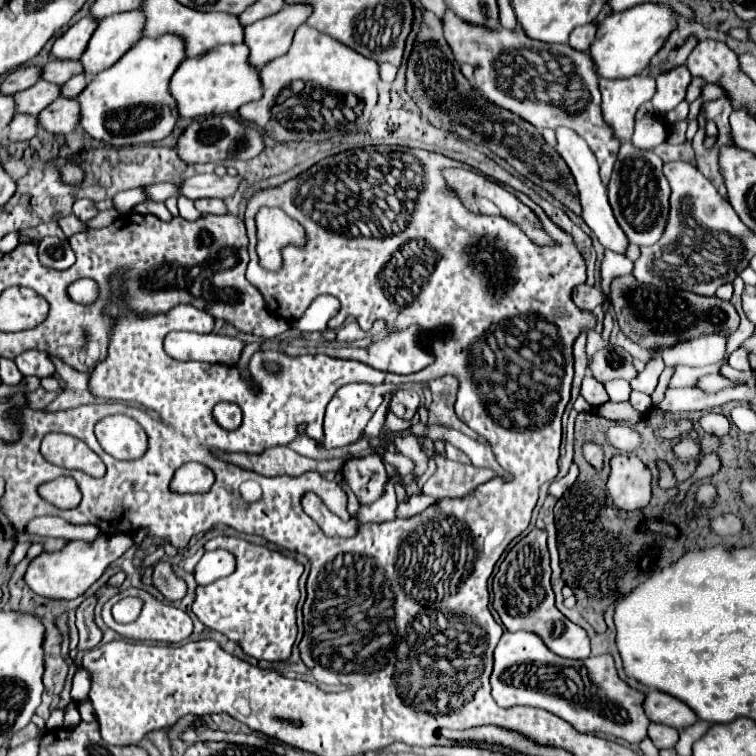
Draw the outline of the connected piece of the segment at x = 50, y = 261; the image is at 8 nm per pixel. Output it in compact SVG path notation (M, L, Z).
M46 236L38 244L38 258L44 266L56 268L56 270L66 270L76 262L74 250L70 248L68 240Z

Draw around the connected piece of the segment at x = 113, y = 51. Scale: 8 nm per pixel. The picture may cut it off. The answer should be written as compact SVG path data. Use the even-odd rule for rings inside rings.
M120 12L100 22L80 62L86 74L98 74L118 62L144 34L144 12Z

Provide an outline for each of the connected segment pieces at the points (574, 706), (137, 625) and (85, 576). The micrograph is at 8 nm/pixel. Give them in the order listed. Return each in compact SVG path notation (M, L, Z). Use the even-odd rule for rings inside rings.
M504 632L494 650L494 672L490 678L492 698L498 706L536 706L556 714L578 732L608 734L630 744L642 742L650 720L644 714L644 694L620 680L610 654L586 660L560 658L532 632Z
M128 588L128 590L122 590L122 592L118 592L116 596L112 596L112 598L104 604L104 608L102 608L102 618L104 618L104 624L106 624L108 628L112 628L112 630L118 632L120 636L132 638L132 640L158 640L158 642L174 642L174 644L176 644L176 642L182 642L184 638L188 638L188 636L192 634L192 620L190 620L190 616L188 616L184 610L178 610L176 606L172 606L172 604L168 604L168 602L156 600L150 592L146 592L146 590L142 590L142 588ZM128 596L138 596L138 598L142 598L142 600L144 600L144 608L142 608L140 616L138 616L134 622L130 622L130 624L120 624L120 622L116 622L114 616L112 616L112 606L114 606L118 600L128 598Z
M128 534L100 536L94 542L70 540L62 550L42 552L38 558L34 558L26 572L26 584L36 594L46 596L46 598L64 598L64 600L78 598L104 574L104 570L114 560L118 560L122 554L126 554L126 550L130 550L132 546L134 546L134 540Z

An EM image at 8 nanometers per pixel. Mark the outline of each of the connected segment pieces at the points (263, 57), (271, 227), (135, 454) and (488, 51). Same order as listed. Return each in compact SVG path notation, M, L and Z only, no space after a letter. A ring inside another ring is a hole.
M286 4L280 12L264 18L264 20L258 20L250 26L246 26L246 46L250 48L250 62L256 66L256 68L262 68L264 64L268 64L270 60L278 58L278 56L284 56L292 44L292 38L294 38L294 32L300 24L304 24L308 20L308 16L312 14L312 6L310 4Z
M260 208L256 214L258 228L258 256L266 270L278 270L282 264L280 250L284 246L304 244L304 228L282 210Z
M108 416L96 424L96 438L100 446L118 460L138 460L148 450L148 436L144 428L128 416Z
M452 10L446 12L444 16L444 38L450 44L454 58L462 64L468 62L474 66L474 86L494 104L508 108L510 112L518 114L520 118L528 120L536 128L550 128L556 130L557 127L566 126L574 130L580 138L586 140L590 150L596 154L598 164L600 164L600 178L604 184L608 184L614 162L618 158L620 150L620 140L614 136L610 126L602 118L602 108L600 108L600 90L598 90L598 74L596 74L596 64L594 60L578 50L572 50L568 44L544 44L528 38L520 26L514 30L498 28L492 32L490 28L480 28L476 24L468 24L460 20Z

